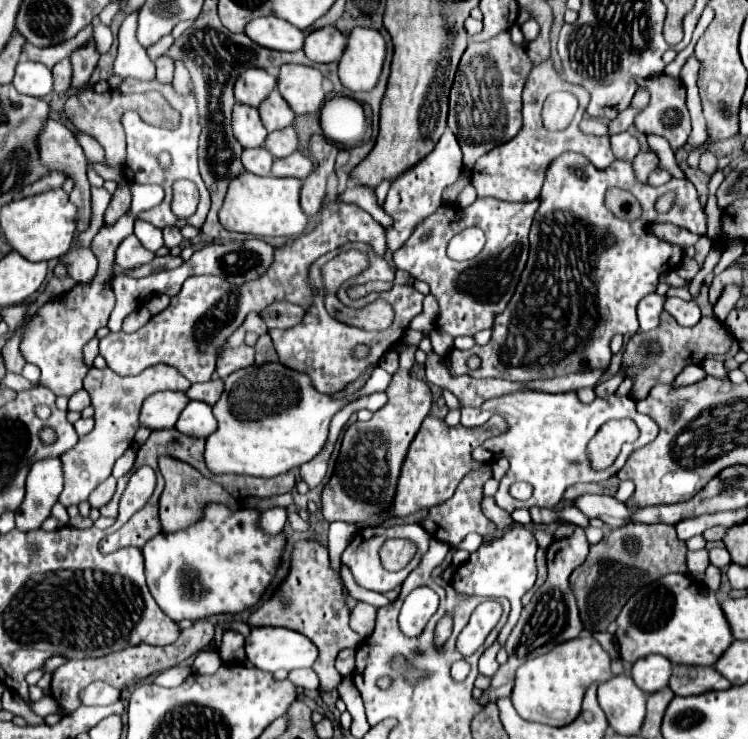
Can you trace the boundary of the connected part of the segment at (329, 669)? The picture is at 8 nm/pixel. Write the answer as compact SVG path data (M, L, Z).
M315 540L295 544L289 576L277 592L249 616L249 626L283 626L305 634L319 648L313 670L319 676L321 692L331 692L341 682L341 674L335 670L339 650L359 648L363 642L361 636L349 628L349 608L343 596L341 578L331 570L329 552Z

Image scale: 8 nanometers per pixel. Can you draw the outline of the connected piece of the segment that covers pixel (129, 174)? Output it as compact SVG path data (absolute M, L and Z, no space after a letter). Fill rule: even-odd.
M187 96L187 98L181 98L181 122L175 130L165 130L165 128L155 128L151 124L145 124L137 112L125 112L123 114L123 128L125 128L125 136L127 143L127 158L124 167L124 175L128 181L135 182L137 184L159 184L163 190L165 190L165 198L159 206L151 208L151 210L143 210L139 212L139 220L145 220L157 228L167 228L167 226L195 226L195 228L201 228L203 226L203 220L207 218L207 212L209 212L209 190L205 188L203 180L201 180L201 174L199 174L199 168L197 168L197 140L199 140L199 122L197 122L197 102L195 102L195 96ZM179 178L187 178L187 180L193 180L201 192L201 200L199 200L199 208L193 216L189 216L187 220L181 220L177 218L173 212L171 212L171 184Z

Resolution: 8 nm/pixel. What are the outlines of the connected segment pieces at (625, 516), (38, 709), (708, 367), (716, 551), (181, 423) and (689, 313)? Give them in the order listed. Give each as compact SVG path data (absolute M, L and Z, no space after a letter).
M583 494L575 498L573 506L577 506L587 518L603 520L609 528L623 526L623 522L629 522L629 516L633 512L633 508L627 508L613 496L593 496L593 494Z
M43 696L41 700L33 702L30 706L30 709L35 714L45 718L47 714L53 714L53 712L57 712L57 702L55 702L51 696Z
M707 358L707 360L703 360L701 368L703 368L709 376L715 376L715 378L727 378L727 370L723 368L723 362L717 360L717 358Z
M723 546L711 548L711 550L709 550L709 560L711 560L711 564L717 566L717 568L723 568L723 566L729 566L729 564L731 564L731 556L729 556L729 552L727 552Z
M189 402L181 412L175 428L193 438L207 438L217 428L217 420L211 412L211 406L203 402Z
M667 298L664 309L671 314L681 326L695 326L701 318L701 310L695 300Z

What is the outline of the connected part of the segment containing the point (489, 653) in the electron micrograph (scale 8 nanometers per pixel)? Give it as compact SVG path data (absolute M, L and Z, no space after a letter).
M495 640L495 644L491 644L489 648L485 648L485 652L479 658L479 672L495 672L499 668L495 656L499 652L499 640Z

